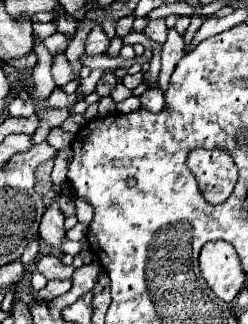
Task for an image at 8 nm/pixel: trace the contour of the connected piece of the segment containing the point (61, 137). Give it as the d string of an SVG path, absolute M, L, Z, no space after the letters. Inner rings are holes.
M55 128L55 130L51 130L51 132L49 132L47 142L49 142L53 148L63 150L63 148L69 148L69 146L71 146L71 142L73 142L73 134L63 132L61 128Z

